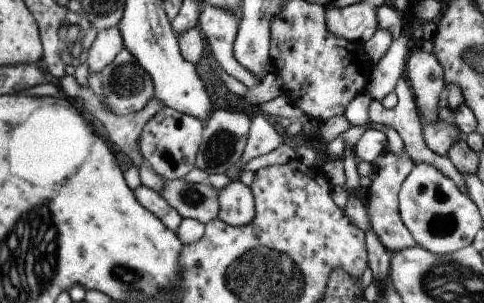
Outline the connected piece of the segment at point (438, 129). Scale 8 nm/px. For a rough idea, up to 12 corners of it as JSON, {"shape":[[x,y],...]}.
{"shape":[[449,119],[433,125],[423,121],[423,139],[431,151],[447,155],[463,137]]}

